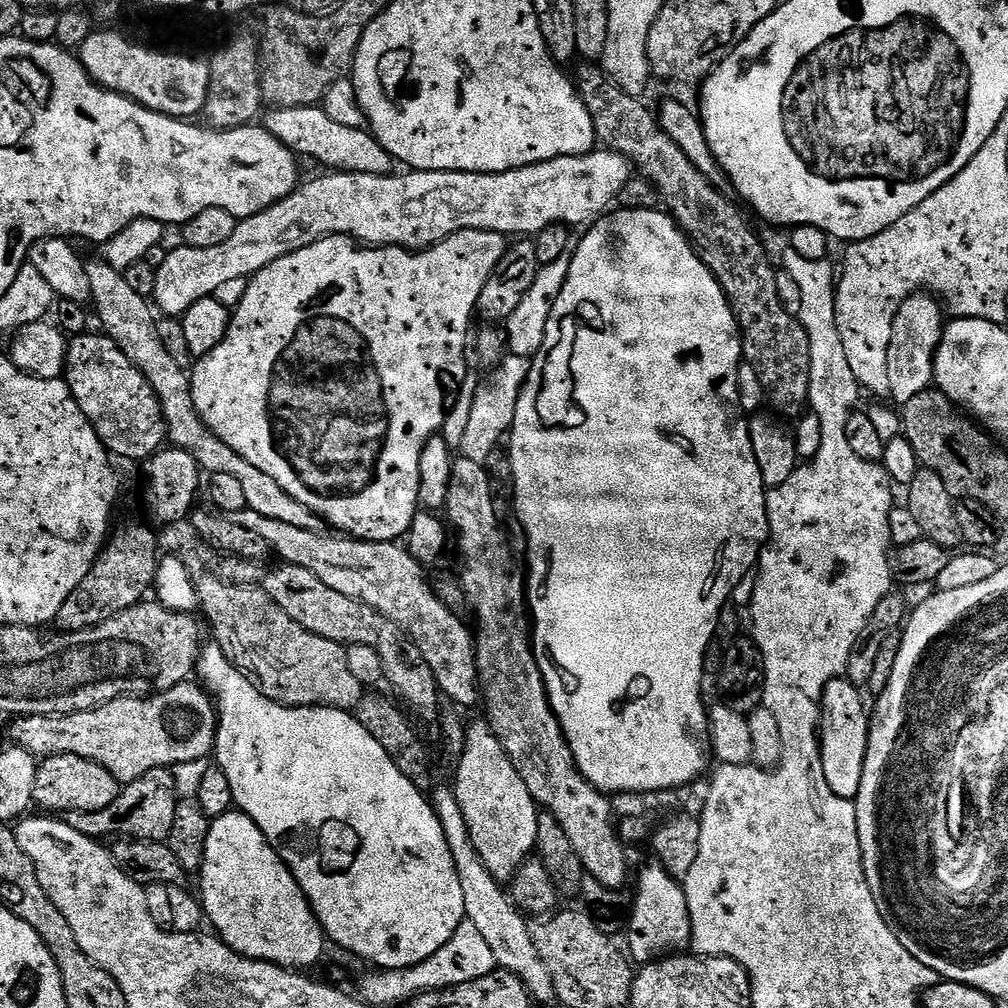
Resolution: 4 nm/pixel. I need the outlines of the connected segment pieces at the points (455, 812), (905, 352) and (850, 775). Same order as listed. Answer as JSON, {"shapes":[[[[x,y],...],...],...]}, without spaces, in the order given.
{"shapes":[[[[437,785],[431,793],[430,800],[444,832],[465,833],[462,838],[464,841],[462,854],[460,853],[455,860],[455,870],[458,871],[458,880],[462,887],[465,917],[477,927],[482,938],[490,944],[497,965],[523,978],[528,992],[537,1005],[553,1003],[556,1000],[553,979],[550,978],[546,964],[538,958],[537,947],[534,946],[531,936],[531,927],[525,922],[527,920],[525,915],[511,900],[505,887],[486,870],[485,864],[478,856],[472,836],[467,834],[465,815],[458,806],[455,791],[449,785],[448,787]]],[[[926,292],[912,295],[899,307],[891,331],[890,350],[886,354],[886,370],[889,371],[889,399],[902,406],[915,395],[925,391],[935,381],[935,354],[946,327],[943,305]]],[[[846,678],[830,681],[822,697],[820,718],[820,753],[826,782],[830,782],[830,790],[834,790],[838,798],[850,801],[855,801],[862,786],[862,770],[868,749],[870,708],[864,705],[860,692],[861,689]]]]}

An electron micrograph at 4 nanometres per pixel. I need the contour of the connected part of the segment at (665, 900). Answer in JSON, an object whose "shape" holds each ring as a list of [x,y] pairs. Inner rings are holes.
{"shape":[[[652,862],[652,865],[646,867],[640,874],[640,878],[638,880],[638,888],[636,890],[636,896],[634,892],[632,915],[626,925],[626,931],[628,931],[629,948],[627,948],[627,951],[630,953],[631,959],[640,966],[643,966],[645,964],[651,964],[657,960],[663,960],[666,956],[683,953],[685,949],[687,949],[692,943],[692,923],[690,922],[690,906],[686,906],[686,894],[684,893],[684,887],[679,881],[673,879],[673,877],[669,875],[669,873],[659,865],[659,863]]]}

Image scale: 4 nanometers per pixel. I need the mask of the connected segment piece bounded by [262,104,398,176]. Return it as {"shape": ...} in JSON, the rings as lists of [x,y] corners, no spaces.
{"shape":[[[307,104],[306,106],[294,106],[293,108],[276,108],[268,117],[265,115],[262,120],[263,127],[268,129],[278,142],[282,142],[291,152],[295,152],[297,157],[308,160],[317,160],[320,164],[325,164],[325,169],[337,172],[369,172],[370,174],[382,174],[383,176],[393,175],[397,171],[397,161],[392,159],[392,155],[376,141],[375,136],[367,127],[351,128],[341,126],[338,122],[333,122],[330,114],[324,112],[323,107]]]}

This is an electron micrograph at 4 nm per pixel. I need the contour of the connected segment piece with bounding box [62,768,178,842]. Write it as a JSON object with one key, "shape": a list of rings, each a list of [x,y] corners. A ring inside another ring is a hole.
{"shape":[[[155,768],[142,774],[142,778],[123,785],[120,797],[110,802],[110,806],[93,812],[65,812],[62,819],[65,824],[78,830],[78,834],[86,834],[92,840],[103,841],[104,836],[112,836],[111,838],[164,842],[170,834],[170,826],[174,826],[177,799],[172,768]]]}

